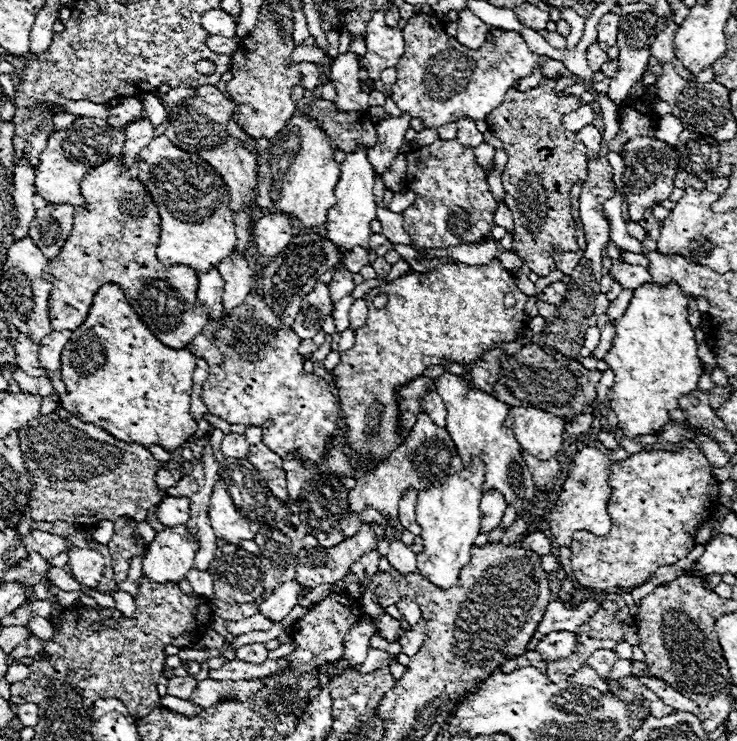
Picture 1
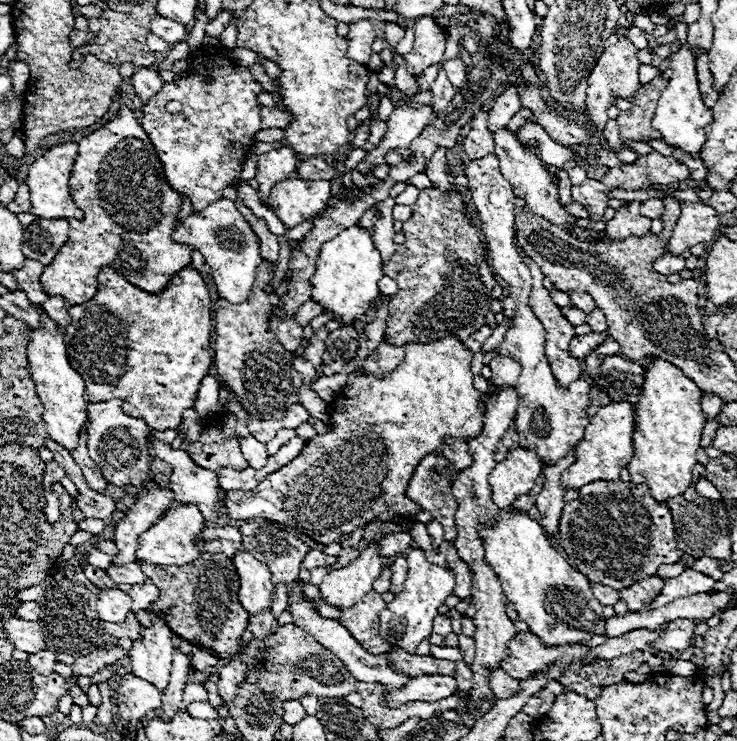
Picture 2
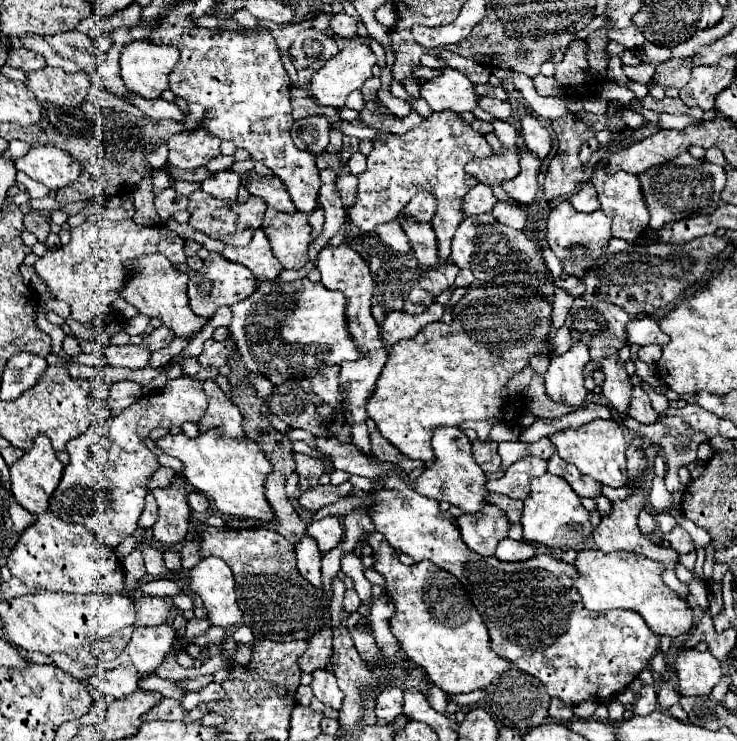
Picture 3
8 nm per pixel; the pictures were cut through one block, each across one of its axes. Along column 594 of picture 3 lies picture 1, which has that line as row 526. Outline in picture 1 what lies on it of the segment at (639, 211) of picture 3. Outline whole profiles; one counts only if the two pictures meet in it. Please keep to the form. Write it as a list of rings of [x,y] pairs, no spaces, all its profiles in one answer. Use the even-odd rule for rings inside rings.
[[[166,526],[156,532],[150,552],[144,558],[144,574],[152,582],[180,582],[194,566],[194,556],[200,548],[196,538],[188,538],[188,526]]]

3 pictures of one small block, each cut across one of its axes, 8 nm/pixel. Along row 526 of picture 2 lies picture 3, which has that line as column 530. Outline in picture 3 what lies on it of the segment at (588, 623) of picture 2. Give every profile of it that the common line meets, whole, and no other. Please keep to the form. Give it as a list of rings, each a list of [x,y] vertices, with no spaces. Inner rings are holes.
[[[548,472],[540,478],[530,480],[530,496],[524,502],[520,524],[524,530],[522,534],[526,542],[544,544],[554,550],[576,548],[594,530],[588,520],[588,510],[580,504],[578,494],[570,488],[566,480],[562,480],[560,476],[552,476]]]

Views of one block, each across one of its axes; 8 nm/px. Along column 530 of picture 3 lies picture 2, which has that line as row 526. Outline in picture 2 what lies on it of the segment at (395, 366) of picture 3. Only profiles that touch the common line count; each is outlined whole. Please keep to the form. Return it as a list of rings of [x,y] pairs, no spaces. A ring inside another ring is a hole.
[[[444,336],[440,340],[434,340],[434,342],[428,342],[428,344],[420,344],[420,342],[408,342],[402,346],[406,356],[404,360],[396,366],[396,370],[392,370],[390,374],[382,376],[382,378],[376,378],[374,374],[362,374],[360,368],[356,368],[352,374],[348,374],[348,382],[346,386],[342,388],[342,392],[330,402],[330,430],[332,432],[326,432],[322,436],[314,436],[312,440],[308,440],[308,448],[304,448],[304,452],[300,452],[300,456],[296,456],[296,460],[292,460],[292,464],[286,464],[284,468],[268,474],[254,490],[250,492],[242,492],[242,490],[228,490],[224,494],[224,508],[226,508],[226,514],[228,518],[232,520],[246,520],[246,518],[266,518],[266,520],[272,520],[272,522],[278,522],[278,524],[286,524],[286,526],[292,526],[296,528],[298,532],[310,536],[312,540],[316,540],[318,544],[330,544],[330,542],[338,542],[340,540],[340,534],[350,534],[356,526],[364,524],[364,522],[370,522],[372,518],[376,518],[378,514],[382,512],[398,512],[398,514],[414,514],[420,510],[420,506],[414,502],[414,500],[408,500],[404,496],[406,492],[406,486],[408,486],[408,480],[412,476],[412,472],[416,470],[416,464],[420,464],[420,460],[432,452],[432,450],[442,450],[442,440],[444,436],[452,436],[452,438],[474,438],[480,434],[482,430],[482,418],[484,418],[484,402],[482,402],[482,394],[474,388],[472,380],[474,380],[474,374],[470,370],[470,364],[472,364],[472,352],[462,344],[460,338],[456,336]]]

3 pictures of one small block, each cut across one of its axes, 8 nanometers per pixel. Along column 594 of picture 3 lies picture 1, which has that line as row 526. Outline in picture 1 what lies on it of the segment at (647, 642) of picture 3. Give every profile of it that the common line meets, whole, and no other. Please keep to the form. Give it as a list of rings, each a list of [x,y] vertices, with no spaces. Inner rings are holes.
[[[680,440],[676,444],[680,450],[652,450],[642,456],[630,454],[626,460],[616,460],[610,464],[608,484],[612,488],[610,500],[610,518],[612,530],[606,536],[594,536],[590,532],[576,532],[572,536],[572,576],[584,588],[596,588],[598,592],[606,592],[612,588],[636,588],[644,584],[660,566],[674,564],[690,554],[696,546],[696,530],[704,520],[712,516],[720,498],[720,482],[712,476],[710,462],[702,454],[700,446],[694,440]]]

